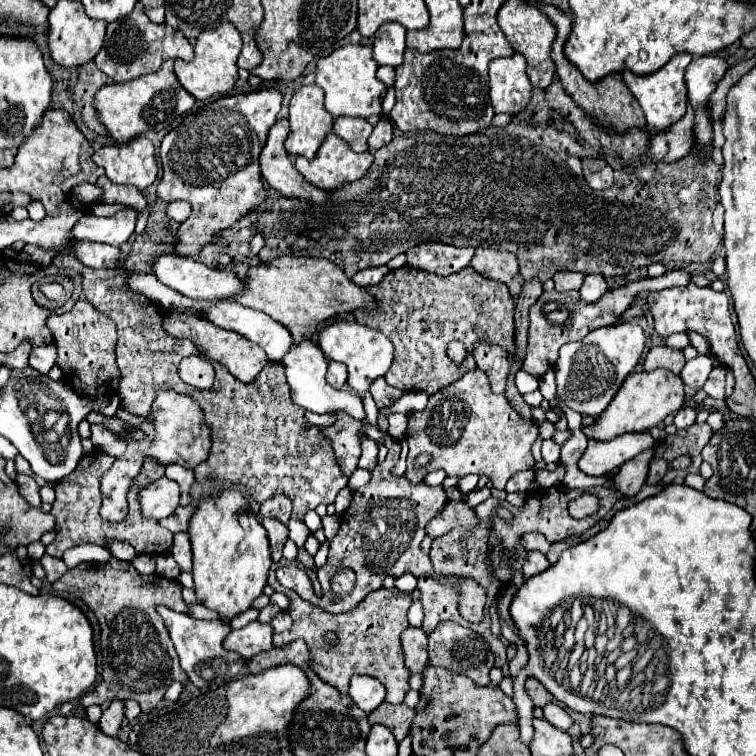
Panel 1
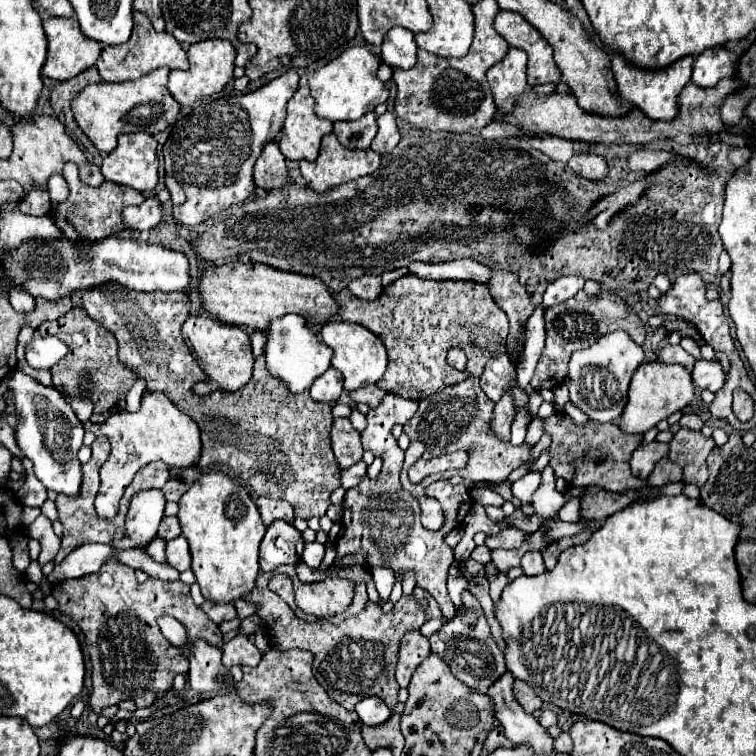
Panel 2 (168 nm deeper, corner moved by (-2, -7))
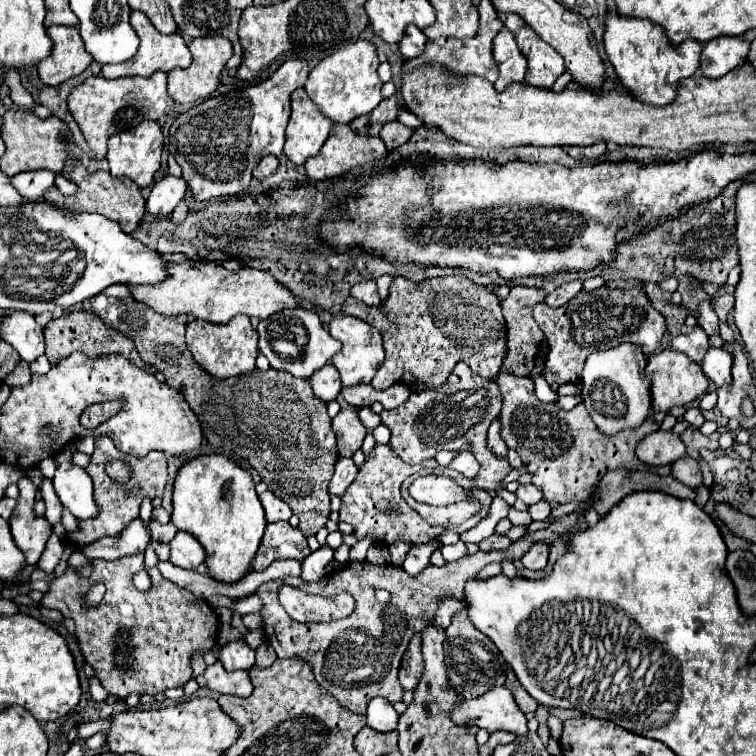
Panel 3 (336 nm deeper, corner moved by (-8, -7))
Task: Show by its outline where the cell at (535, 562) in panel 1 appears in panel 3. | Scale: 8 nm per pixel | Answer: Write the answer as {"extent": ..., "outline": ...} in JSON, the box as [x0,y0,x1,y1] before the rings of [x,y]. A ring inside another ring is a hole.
{"extent":[522,543,548,571],"outline":[[[534,543],[534,547],[522,557],[522,565],[532,571],[540,571],[546,567],[548,561],[548,547],[546,543]]]}

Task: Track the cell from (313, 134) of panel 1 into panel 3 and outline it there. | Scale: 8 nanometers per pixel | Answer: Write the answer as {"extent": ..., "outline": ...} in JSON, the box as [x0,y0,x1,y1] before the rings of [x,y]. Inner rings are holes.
{"extent":[284,89,332,165],"outline":[[[304,89],[292,93],[292,115],[286,127],[286,145],[284,155],[294,165],[304,165],[308,157],[318,155],[322,145],[328,139],[332,121],[316,111],[316,105],[306,95]]]}

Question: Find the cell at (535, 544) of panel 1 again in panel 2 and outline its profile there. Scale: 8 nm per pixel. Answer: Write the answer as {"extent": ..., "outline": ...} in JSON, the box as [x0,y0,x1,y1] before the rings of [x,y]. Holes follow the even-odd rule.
{"extent":[486,527,526,549],"outline":[[[506,527],[504,531],[500,531],[494,537],[486,537],[486,547],[496,549],[496,547],[504,547],[504,549],[516,549],[522,543],[526,543],[526,533],[514,529],[514,527]]]}

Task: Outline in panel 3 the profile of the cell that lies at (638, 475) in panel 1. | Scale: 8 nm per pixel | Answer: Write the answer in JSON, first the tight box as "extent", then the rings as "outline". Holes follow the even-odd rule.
{"extent":[636,431,686,465],"outline":[[[654,431],[650,433],[638,447],[636,447],[636,457],[646,463],[646,465],[672,465],[676,459],[680,459],[686,453],[684,443],[678,435],[672,431]]]}

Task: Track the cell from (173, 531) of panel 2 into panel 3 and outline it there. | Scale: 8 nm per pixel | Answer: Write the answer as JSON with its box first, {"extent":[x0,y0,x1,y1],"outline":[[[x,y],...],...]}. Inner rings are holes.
{"extent":[150,521,178,543],"outline":[[[150,521],[150,531],[152,531],[152,539],[154,541],[162,541],[162,543],[170,543],[172,537],[178,533],[174,523],[158,523],[158,521]]]}

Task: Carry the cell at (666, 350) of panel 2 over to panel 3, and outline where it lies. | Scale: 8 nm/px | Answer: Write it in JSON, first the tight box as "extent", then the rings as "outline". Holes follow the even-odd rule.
{"extent":[672,327,710,363],"outline":[[[696,327],[690,335],[676,335],[672,339],[672,349],[688,355],[694,363],[700,363],[704,353],[710,349],[708,335],[704,333],[702,327]]]}

